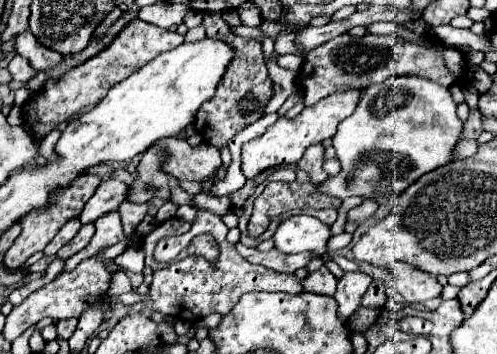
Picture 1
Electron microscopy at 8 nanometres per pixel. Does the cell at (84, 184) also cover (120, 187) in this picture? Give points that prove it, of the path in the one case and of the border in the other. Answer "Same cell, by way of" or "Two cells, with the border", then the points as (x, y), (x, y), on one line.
Two cells, with the border (80, 216), (83, 207), (88, 203), (88, 200), (93, 196), (93, 193), (97, 190), (97, 187), (100, 186), (102, 182)

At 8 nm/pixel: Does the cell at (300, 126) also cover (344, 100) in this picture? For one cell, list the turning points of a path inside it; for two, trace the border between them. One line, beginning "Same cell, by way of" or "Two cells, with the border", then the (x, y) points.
Same cell, by way of (322, 117)

